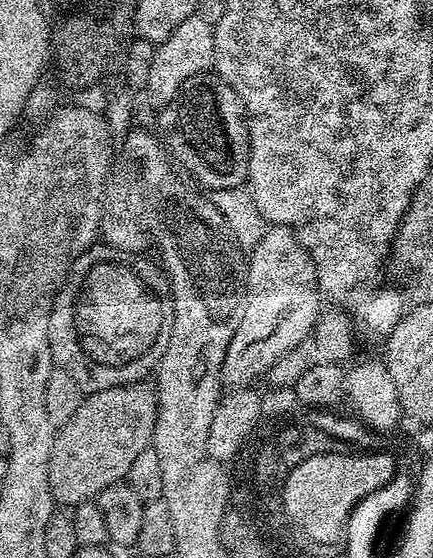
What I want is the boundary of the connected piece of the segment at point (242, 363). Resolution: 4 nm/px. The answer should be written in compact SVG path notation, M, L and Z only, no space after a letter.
M271 225L267 234L257 243L255 249L250 250L247 262L247 302L245 303L245 315L241 315L241 323L229 339L229 347L225 351L223 360L224 382L228 381L231 387L247 387L258 377L262 378L268 369L272 369L286 353L296 349L307 338L315 322L321 316L319 309L319 279L313 259L307 254L307 249L299 242L298 236L291 229L283 225Z

